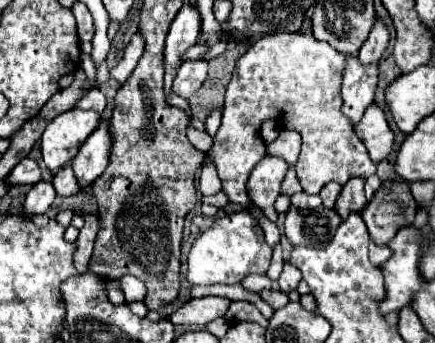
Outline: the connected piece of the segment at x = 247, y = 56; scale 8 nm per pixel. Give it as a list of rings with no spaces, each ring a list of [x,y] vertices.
[[[300,33],[264,35],[238,59],[236,71],[226,87],[221,125],[204,159],[204,165],[208,161],[214,163],[222,191],[232,203],[244,209],[250,207],[246,181],[254,165],[266,155],[266,145],[259,133],[266,119],[276,121],[282,129],[300,133],[302,153],[296,163],[296,175],[308,195],[318,195],[330,181],[346,185],[354,175],[370,177],[376,173],[376,165],[370,161],[364,143],[356,137],[352,123],[342,113],[340,81],[344,63],[346,55],[318,41],[314,35]]]

